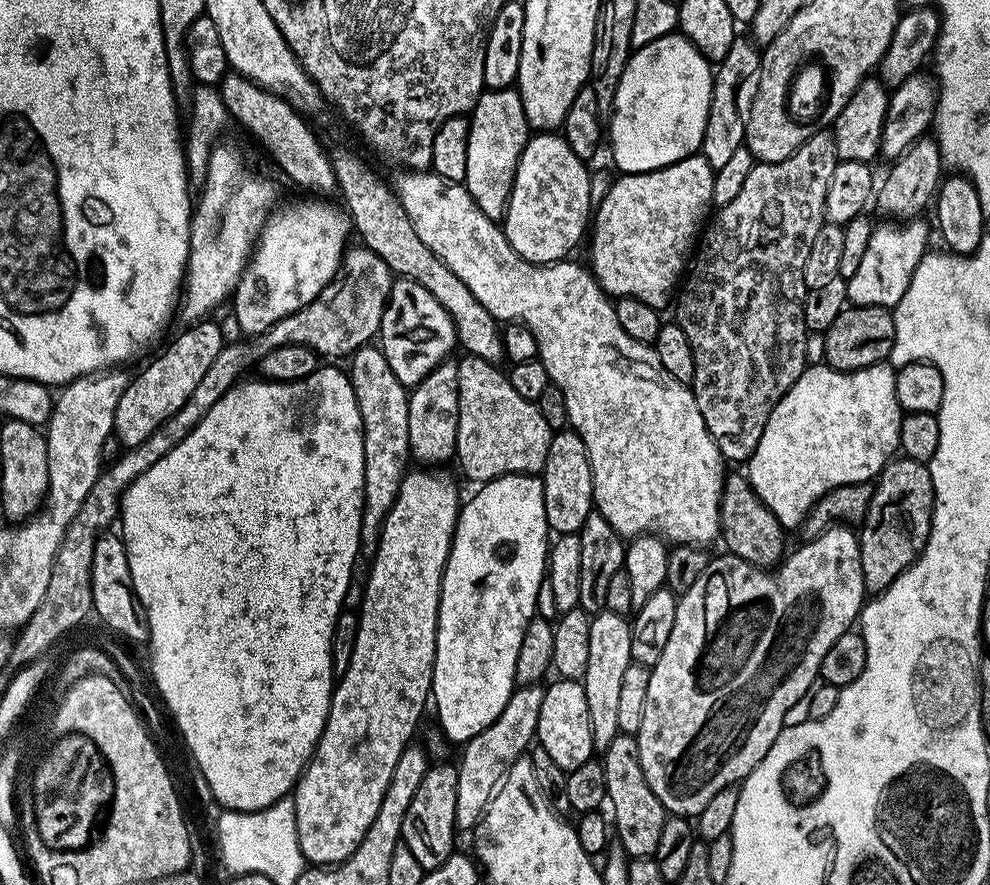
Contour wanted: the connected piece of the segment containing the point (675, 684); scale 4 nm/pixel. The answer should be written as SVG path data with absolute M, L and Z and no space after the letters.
M837 526L827 528L821 536L816 537L799 545L801 548L797 552L789 551L785 555L783 561L771 570L763 568L755 568L753 564L748 564L742 558L731 554L724 556L713 555L709 559L706 570L702 570L702 575L698 577L698 582L694 582L694 586L690 586L690 590L686 590L686 594L679 597L676 601L678 606L678 614L674 618L674 631L670 633L670 642L666 642L666 650L662 650L662 658L658 658L658 662L650 670L650 687L646 690L646 711L642 714L642 726L634 733L638 742L638 758L642 766L642 774L646 774L646 782L650 782L650 790L654 790L654 794L658 798L658 802L662 802L665 813L674 816L683 816L685 818L694 818L702 810L702 806L706 806L706 802L710 802L710 798L714 798L714 794L718 794L718 790L722 790L731 784L739 785L754 770L754 766L758 766L758 762L762 762L762 758L766 758L766 750L770 750L774 746L774 742L780 739L780 733L785 731L786 721L789 719L788 711L795 706L796 703L803 701L805 697L811 693L814 685L817 683L820 675L820 667L822 666L822 658L826 658L826 650L830 650L830 646L834 646L834 642L838 638L842 638L842 634L846 634L859 621L860 610L866 603L866 593L864 591L864 579L862 578L862 562L860 561L860 541L857 533L848 526Z

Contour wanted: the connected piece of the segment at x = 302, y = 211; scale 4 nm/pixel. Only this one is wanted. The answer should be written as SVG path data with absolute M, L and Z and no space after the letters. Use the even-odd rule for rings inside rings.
M304 198L289 208L277 207L264 223L260 231L258 243L253 247L248 267L240 275L240 282L236 286L230 305L236 311L236 324L245 332L245 337L255 338L265 332L274 322L294 314L302 306L314 302L318 294L340 270L344 259L346 245L349 243L350 220L343 211L336 212L332 204L327 204L324 198Z

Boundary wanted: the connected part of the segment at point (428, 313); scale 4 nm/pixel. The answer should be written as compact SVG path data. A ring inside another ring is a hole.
M397 279L382 314L378 346L386 354L386 362L390 362L390 370L394 370L398 382L406 386L422 382L422 378L426 378L434 366L453 355L452 347L455 349L457 344L454 322L450 314L442 310L442 302L438 302L430 290L418 286L418 282Z

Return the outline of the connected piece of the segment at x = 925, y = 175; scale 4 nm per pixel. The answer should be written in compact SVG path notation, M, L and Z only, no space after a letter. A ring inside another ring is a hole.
M931 135L919 136L897 160L891 161L884 181L879 181L874 192L874 208L881 212L881 217L892 222L907 222L921 215L924 207L931 205L936 199L936 191L945 175L944 159L940 153L940 144Z

